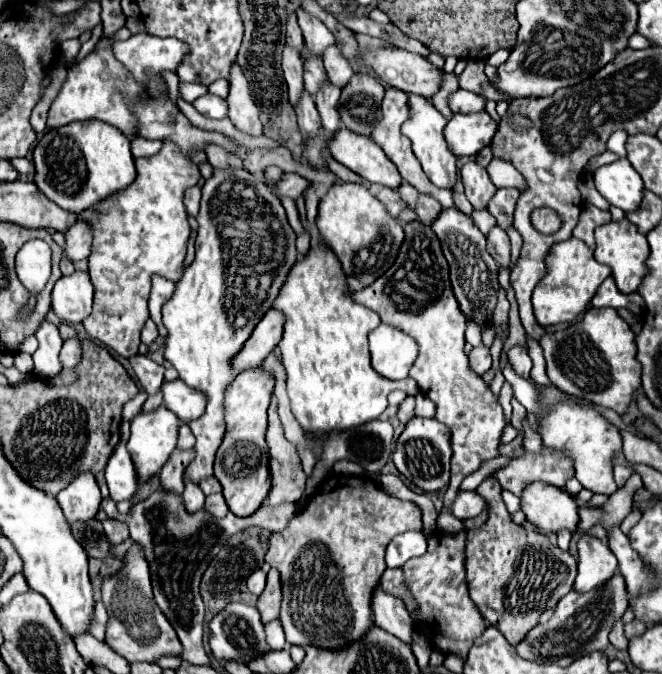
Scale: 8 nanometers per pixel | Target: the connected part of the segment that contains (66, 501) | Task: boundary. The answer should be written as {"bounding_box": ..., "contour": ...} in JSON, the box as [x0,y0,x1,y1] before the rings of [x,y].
{"bounding_box":[56,472,100,524],"contour":[[[90,472],[80,474],[70,486],[66,486],[58,496],[56,496],[68,524],[76,522],[86,522],[96,516],[98,506],[100,506],[100,488]]]}

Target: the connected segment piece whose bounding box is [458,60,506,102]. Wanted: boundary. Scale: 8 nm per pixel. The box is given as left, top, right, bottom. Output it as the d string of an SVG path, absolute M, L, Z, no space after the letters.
M470 60L466 70L458 76L458 84L460 88L464 90L470 90L470 92L476 92L476 94L482 94L494 102L498 100L506 100L500 92L496 92L496 88L490 84L490 80L486 78L484 74L484 64L482 60Z

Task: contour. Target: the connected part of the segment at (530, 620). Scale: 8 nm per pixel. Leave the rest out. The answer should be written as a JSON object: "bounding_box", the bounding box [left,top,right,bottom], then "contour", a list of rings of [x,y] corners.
{"bounding_box":[466,476,576,644],"contour":[[[488,476],[476,492],[488,500],[488,520],[482,528],[468,532],[466,572],[470,598],[484,620],[496,626],[510,644],[518,644],[538,624],[538,616],[554,608],[570,592],[576,578],[576,560],[570,552],[552,546],[544,534],[512,522],[494,476]]]}

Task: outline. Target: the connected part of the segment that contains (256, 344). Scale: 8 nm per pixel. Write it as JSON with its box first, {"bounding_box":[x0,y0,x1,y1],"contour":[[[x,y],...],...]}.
{"bounding_box":[232,308,284,372],"contour":[[[272,308],[258,322],[252,336],[248,338],[248,342],[244,344],[244,348],[232,362],[234,370],[240,372],[240,370],[260,366],[264,362],[264,358],[278,346],[278,342],[282,338],[282,330],[284,330],[284,314],[280,310]]]}

